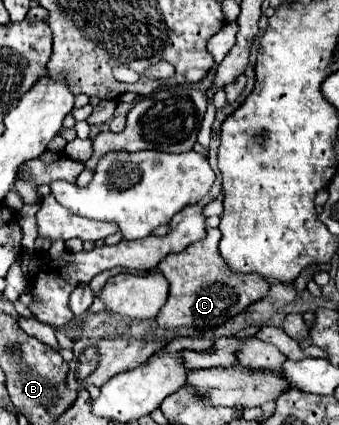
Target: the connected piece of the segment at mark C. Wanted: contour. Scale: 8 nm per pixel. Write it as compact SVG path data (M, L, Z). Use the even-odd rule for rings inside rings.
M208 227L208 235L192 243L180 253L170 253L158 263L156 271L162 273L170 285L168 301L160 309L156 323L164 329L198 329L200 333L210 333L226 319L242 313L252 303L264 299L268 295L268 283L260 275L242 275L228 271L226 263L222 261L218 253L218 241L220 241L220 229Z

